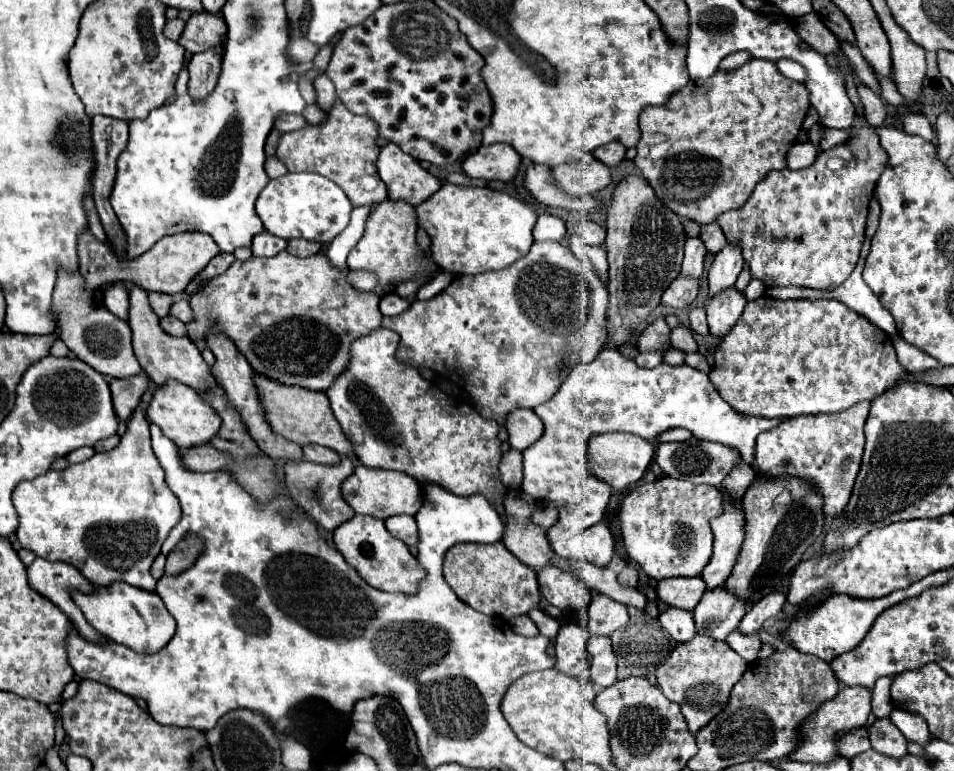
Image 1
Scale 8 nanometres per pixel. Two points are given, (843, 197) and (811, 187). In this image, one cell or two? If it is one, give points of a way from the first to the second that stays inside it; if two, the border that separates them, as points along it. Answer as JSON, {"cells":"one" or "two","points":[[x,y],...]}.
{"cells":"one","points":[[842,190]]}

